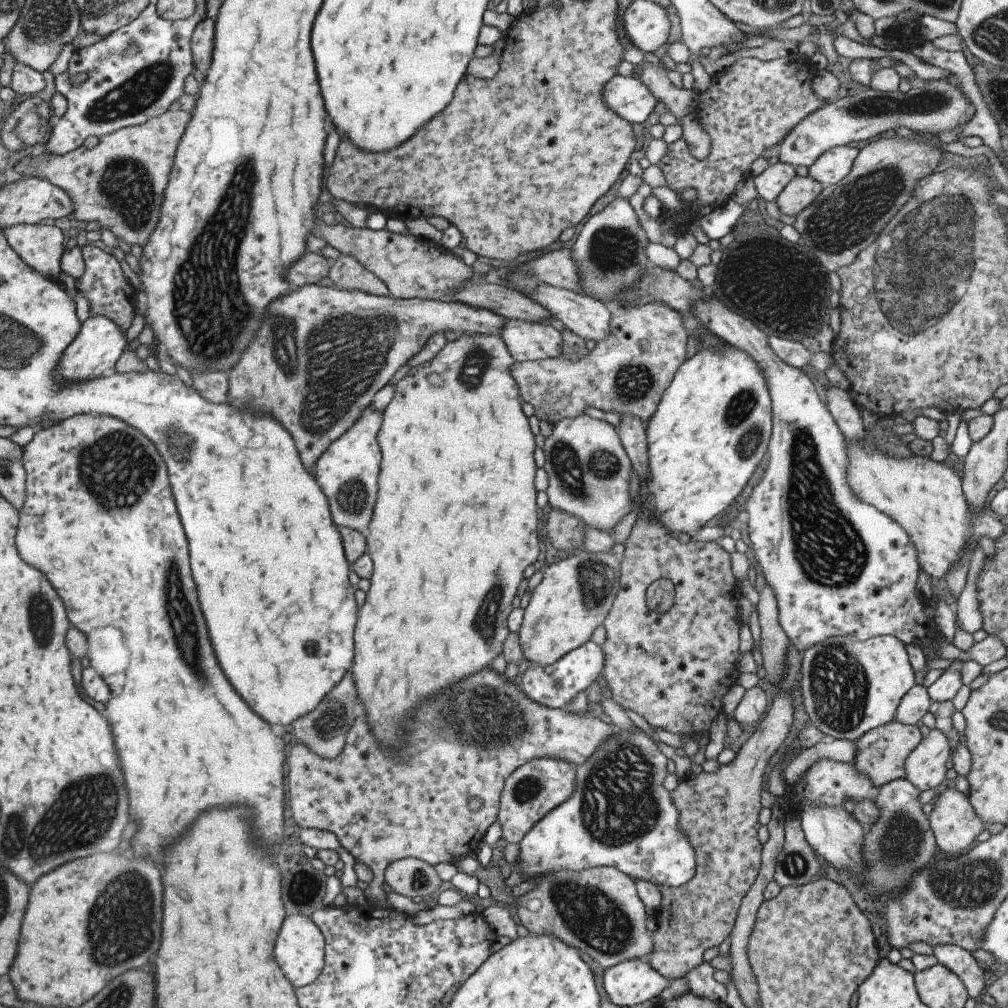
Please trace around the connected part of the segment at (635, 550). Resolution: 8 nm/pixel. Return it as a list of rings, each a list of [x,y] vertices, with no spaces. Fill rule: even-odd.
[[[641,512],[631,527],[629,538],[623,544],[625,550],[619,556],[619,572],[618,572],[618,592],[611,604],[611,608],[607,612],[603,620],[603,628],[605,628],[605,642],[601,644],[603,652],[603,669],[600,681],[607,690],[611,692],[612,700],[622,709],[634,712],[647,722],[653,728],[659,728],[669,733],[680,736],[695,736],[703,731],[708,731],[714,718],[722,713],[722,697],[727,693],[731,686],[735,685],[736,677],[739,672],[736,668],[735,661],[739,655],[739,628],[737,604],[739,600],[739,590],[735,576],[731,572],[730,554],[723,550],[717,541],[703,542],[689,538],[687,542],[679,542],[677,534],[671,534],[669,530],[664,530],[661,522],[653,516],[649,516],[649,512]],[[663,578],[673,583],[673,604],[671,608],[664,614],[651,612],[645,604],[645,591],[647,587],[655,580]]]

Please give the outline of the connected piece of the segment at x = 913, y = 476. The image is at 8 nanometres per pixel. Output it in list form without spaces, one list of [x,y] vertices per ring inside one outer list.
[[[867,432],[863,440],[845,439],[845,456],[849,456],[849,468],[845,472],[847,484],[857,500],[865,500],[865,504],[895,520],[909,534],[909,540],[913,540],[921,570],[941,583],[943,574],[959,560],[969,540],[973,542],[974,550],[980,545],[981,536],[994,541],[1003,532],[1003,524],[993,516],[969,512],[955,470],[958,458],[950,450],[947,458],[939,462],[919,456],[893,458],[881,452],[879,446],[873,444],[873,436]]]

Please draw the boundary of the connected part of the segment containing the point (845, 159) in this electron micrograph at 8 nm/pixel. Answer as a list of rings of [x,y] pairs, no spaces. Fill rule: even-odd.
[[[855,146],[831,148],[819,154],[813,164],[807,168],[808,177],[824,187],[837,184],[849,174],[858,153],[859,150]]]

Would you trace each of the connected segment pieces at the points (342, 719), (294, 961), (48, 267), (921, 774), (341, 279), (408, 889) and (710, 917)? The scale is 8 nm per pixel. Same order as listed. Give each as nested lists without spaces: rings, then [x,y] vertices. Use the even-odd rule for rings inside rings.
[[[347,672],[343,676],[343,680],[333,690],[329,690],[324,698],[325,700],[321,700],[321,703],[315,710],[311,710],[309,716],[295,720],[293,728],[289,726],[287,731],[295,736],[293,742],[299,742],[303,746],[307,744],[307,748],[311,752],[315,752],[317,756],[321,756],[321,758],[335,758],[337,754],[341,754],[345,734],[351,728],[351,724],[353,724],[353,720],[355,720],[355,716],[359,712],[359,700],[355,696],[355,686],[353,686],[351,674]]]
[[[303,914],[287,915],[273,946],[275,961],[284,978],[295,989],[310,984],[319,976],[324,966],[324,939],[321,930],[310,917]]]
[[[15,224],[2,231],[7,244],[25,266],[37,274],[57,280],[60,271],[60,257],[64,249],[63,235],[55,226],[41,224]]]
[[[933,728],[916,748],[905,758],[905,778],[917,790],[925,792],[941,784],[945,779],[950,748],[948,739]]]
[[[340,254],[338,258],[331,260],[327,277],[333,283],[333,287],[337,289],[388,296],[385,284],[373,276],[369,270],[365,270],[353,256]]]
[[[405,857],[389,864],[384,871],[385,887],[407,898],[423,899],[439,887],[446,886],[433,867],[414,857]]]
[[[788,644],[785,658],[785,666],[781,678],[777,682],[775,689],[777,694],[772,699],[769,710],[757,722],[757,730],[743,742],[739,752],[735,753],[735,758],[729,764],[717,766],[715,772],[683,776],[679,786],[669,792],[673,796],[673,806],[679,812],[679,828],[687,836],[689,844],[693,844],[693,852],[696,853],[697,868],[693,878],[679,888],[661,888],[661,904],[657,908],[659,915],[652,919],[653,926],[651,931],[651,940],[653,940],[653,952],[649,954],[647,962],[650,966],[665,980],[675,980],[685,977],[688,972],[695,970],[699,964],[703,963],[702,955],[708,948],[719,945],[730,936],[733,929],[736,915],[745,894],[749,891],[751,884],[757,877],[760,868],[760,852],[762,845],[757,839],[757,830],[759,830],[758,814],[762,809],[760,804],[761,782],[769,758],[775,753],[777,748],[784,741],[790,726],[793,722],[793,698],[791,697],[794,689],[793,682],[801,676],[801,660],[798,659],[799,650],[795,650],[791,644]]]

